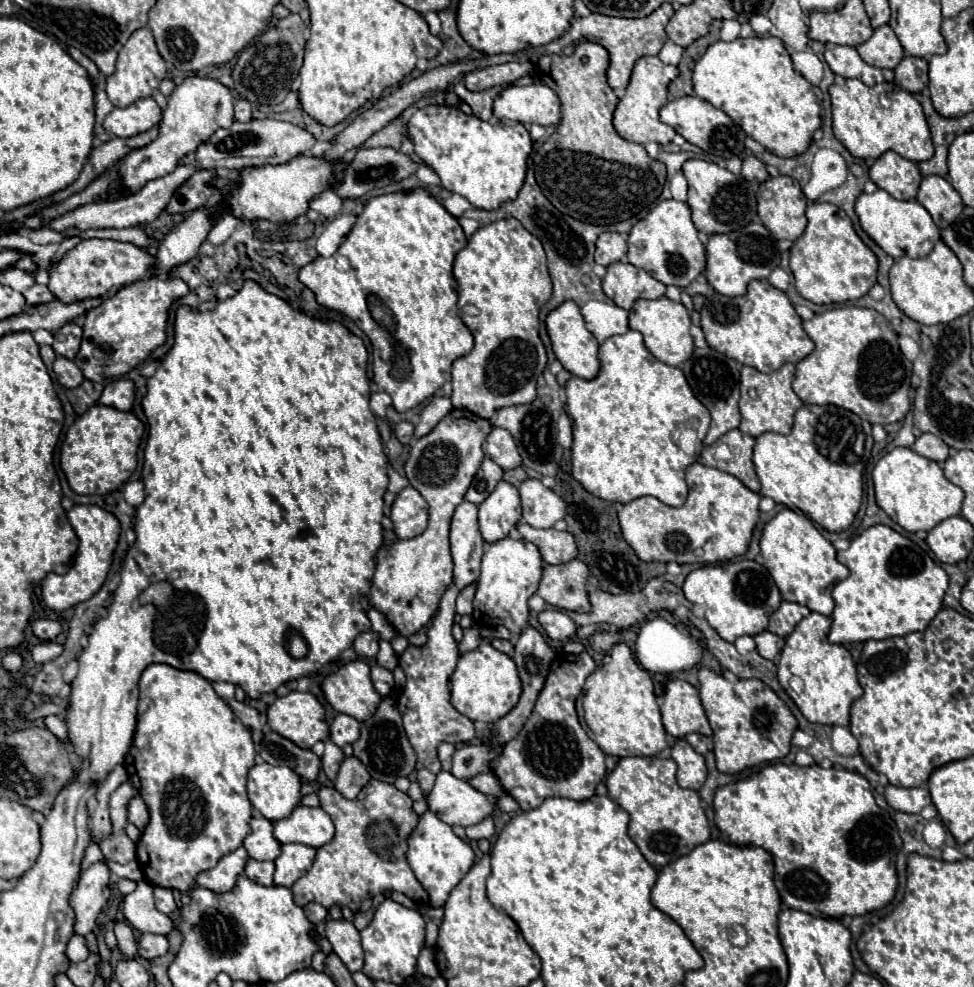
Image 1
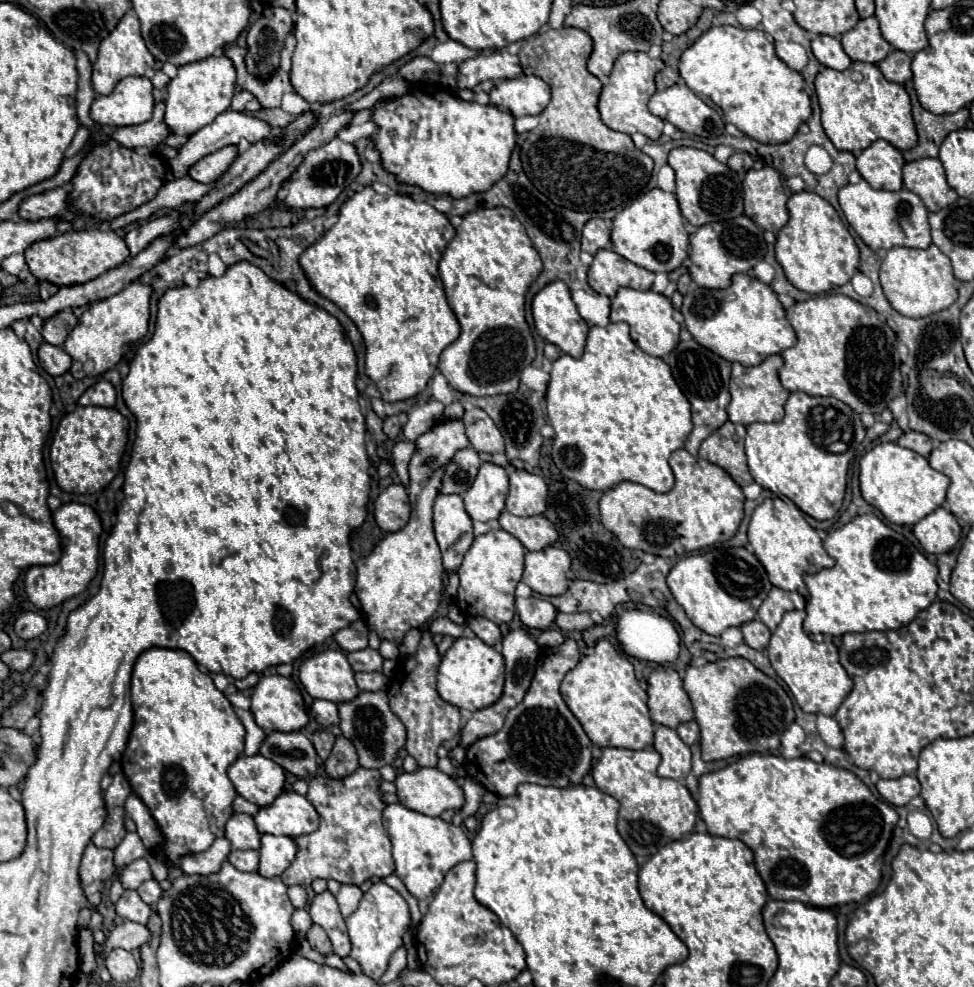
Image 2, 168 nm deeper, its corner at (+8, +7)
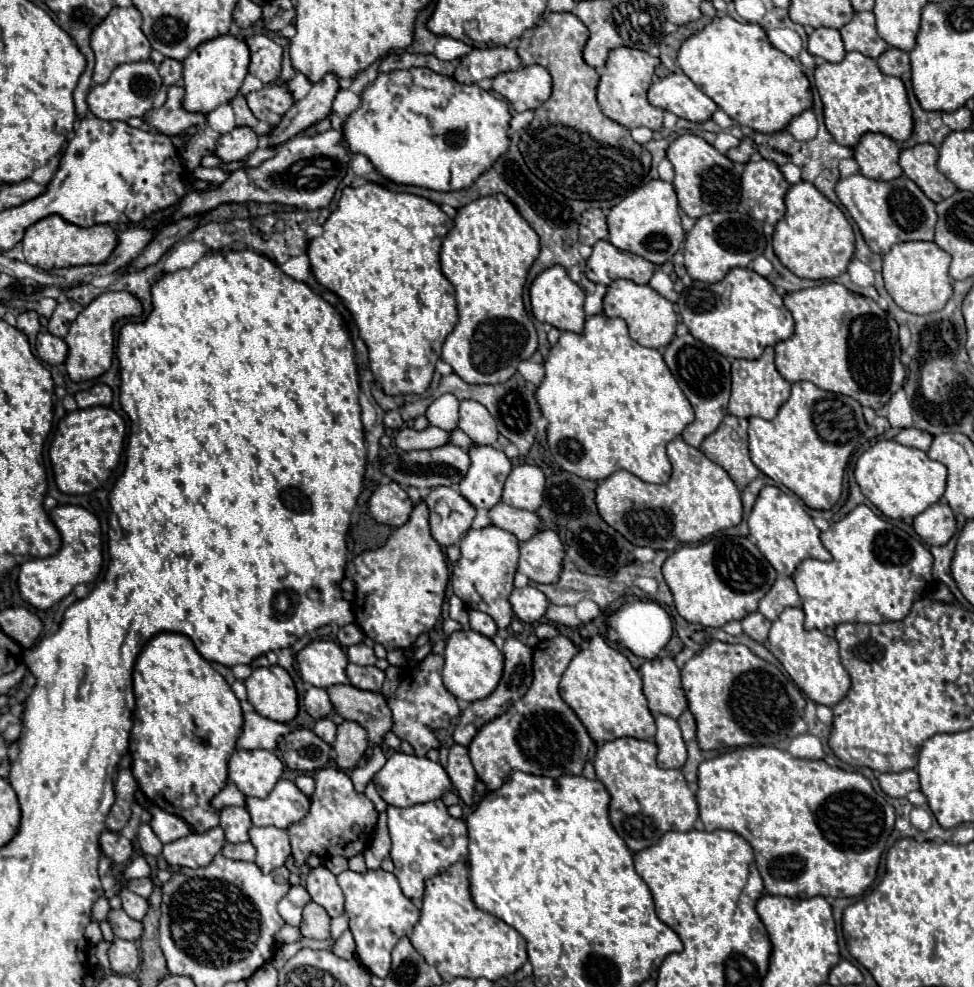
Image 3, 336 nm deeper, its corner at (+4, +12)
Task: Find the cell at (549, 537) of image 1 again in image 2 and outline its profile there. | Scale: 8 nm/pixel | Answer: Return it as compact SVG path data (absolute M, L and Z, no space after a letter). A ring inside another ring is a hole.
M502 513L498 521L500 527L510 535L514 535L516 539L520 539L520 543L528 551L542 551L558 539L558 531L544 515L516 517L512 513Z

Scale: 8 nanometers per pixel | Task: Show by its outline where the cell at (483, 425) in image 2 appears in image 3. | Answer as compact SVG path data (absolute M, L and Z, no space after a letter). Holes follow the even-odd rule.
M472 400L460 402L460 420L458 428L470 436L474 444L494 444L498 440L496 420L488 414L484 406Z

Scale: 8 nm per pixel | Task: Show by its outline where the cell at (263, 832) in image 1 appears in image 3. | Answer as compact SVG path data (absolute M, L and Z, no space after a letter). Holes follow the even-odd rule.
M228 806L220 810L220 828L224 830L224 836L228 842L248 842L248 830L252 826L250 814L246 808L240 806Z

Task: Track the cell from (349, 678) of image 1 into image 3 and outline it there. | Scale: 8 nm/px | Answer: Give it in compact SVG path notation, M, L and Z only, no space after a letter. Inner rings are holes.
M314 640L296 654L296 662L302 680L312 686L328 688L334 684L348 684L348 658L336 642Z

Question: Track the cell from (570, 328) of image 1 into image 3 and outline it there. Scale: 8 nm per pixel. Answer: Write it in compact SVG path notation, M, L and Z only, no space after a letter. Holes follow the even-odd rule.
M558 264L546 268L544 272L540 272L532 286L530 286L530 302L532 302L532 314L536 316L536 320L540 322L548 322L552 326L556 326L558 330L584 330L584 290L570 280L570 276L566 274L566 270Z

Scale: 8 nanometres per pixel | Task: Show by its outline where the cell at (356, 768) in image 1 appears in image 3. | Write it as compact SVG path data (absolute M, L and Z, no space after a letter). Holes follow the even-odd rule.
M344 720L338 726L338 736L334 742L336 764L344 770L356 768L356 764L364 756L366 748L368 748L368 732L358 722Z

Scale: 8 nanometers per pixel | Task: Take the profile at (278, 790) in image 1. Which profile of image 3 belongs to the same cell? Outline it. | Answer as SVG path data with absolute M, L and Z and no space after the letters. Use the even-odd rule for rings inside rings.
M236 750L228 758L228 780L232 780L244 796L266 798L282 772L284 764L268 750Z

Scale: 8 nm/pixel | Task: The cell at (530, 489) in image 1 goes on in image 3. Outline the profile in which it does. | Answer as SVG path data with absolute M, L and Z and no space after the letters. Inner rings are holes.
M518 464L504 482L502 502L522 510L536 512L542 504L542 494L544 494L542 470L538 466Z

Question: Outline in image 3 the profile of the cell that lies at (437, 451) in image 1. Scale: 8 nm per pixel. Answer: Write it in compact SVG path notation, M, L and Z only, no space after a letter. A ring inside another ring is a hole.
M420 502L410 520L396 528L384 546L358 554L348 574L356 584L352 612L356 624L368 638L390 650L406 650L424 632L430 632L442 614L444 590L448 584L446 556L432 538L428 526L428 508Z

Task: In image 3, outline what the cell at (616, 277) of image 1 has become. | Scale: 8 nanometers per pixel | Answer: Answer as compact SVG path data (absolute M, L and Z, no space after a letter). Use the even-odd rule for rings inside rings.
M600 240L592 246L592 256L586 260L584 274L602 286L610 286L618 278L648 284L654 274L654 264L632 252L612 246L608 240Z

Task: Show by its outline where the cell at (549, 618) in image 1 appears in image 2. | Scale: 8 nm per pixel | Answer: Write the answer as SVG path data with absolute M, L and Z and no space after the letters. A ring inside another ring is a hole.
M538 597L516 599L516 607L518 607L520 621L526 627L544 631L544 629L550 629L556 621L556 609L546 599L538 599Z

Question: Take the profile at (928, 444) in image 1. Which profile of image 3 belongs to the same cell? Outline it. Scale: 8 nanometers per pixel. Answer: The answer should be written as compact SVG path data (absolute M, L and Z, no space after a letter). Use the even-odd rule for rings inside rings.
M904 428L898 432L896 442L910 446L910 448L918 448L918 450L928 450L928 446L932 444L932 436L928 432L922 432L918 428Z

